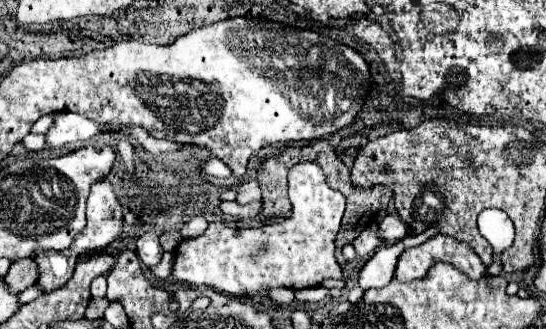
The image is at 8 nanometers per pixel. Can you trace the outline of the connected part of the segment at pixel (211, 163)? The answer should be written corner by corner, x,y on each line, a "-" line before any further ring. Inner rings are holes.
210,154
201,163
200,170
206,175
217,178
228,178
232,175
231,170
218,157

